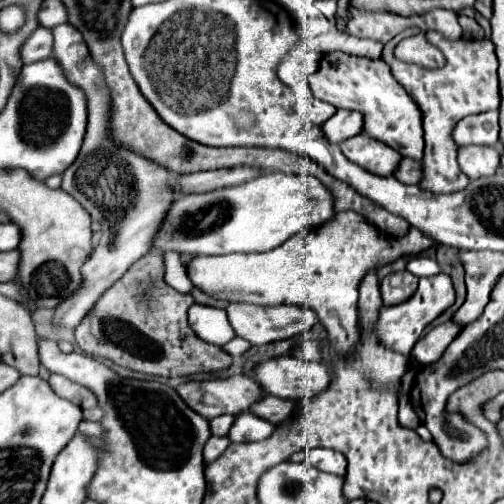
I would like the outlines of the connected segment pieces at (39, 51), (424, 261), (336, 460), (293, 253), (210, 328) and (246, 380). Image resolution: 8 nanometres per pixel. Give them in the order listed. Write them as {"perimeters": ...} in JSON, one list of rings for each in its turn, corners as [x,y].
{"perimeters":[[[[38,26],[36,34],[32,34],[28,38],[28,42],[24,42],[20,54],[24,58],[26,64],[30,62],[38,62],[38,60],[46,60],[52,56],[54,50],[54,38],[52,38],[52,30]]],[[[424,256],[412,258],[412,260],[406,264],[406,270],[412,272],[414,276],[432,276],[432,274],[438,274],[438,272],[440,272],[436,260],[424,258]]],[[[324,448],[310,450],[310,460],[308,462],[318,470],[330,472],[330,474],[336,474],[336,476],[344,476],[346,466],[348,466],[344,454],[334,452],[334,450],[324,450]]],[[[336,212],[328,222],[316,228],[308,228],[304,232],[294,234],[288,238],[282,246],[268,250],[268,252],[252,252],[252,254],[224,254],[224,256],[196,256],[188,264],[188,276],[196,288],[200,288],[204,294],[216,298],[216,300],[226,300],[226,302],[248,302],[256,306],[280,306],[280,304],[292,304],[292,306],[302,306],[310,308],[316,312],[320,324],[328,330],[330,338],[336,340],[338,352],[346,354],[358,338],[356,330],[356,320],[358,320],[358,284],[360,278],[372,270],[380,268],[388,262],[394,262],[402,254],[412,254],[426,250],[434,242],[424,236],[420,230],[410,228],[410,232],[404,238],[392,240],[384,238],[372,224],[368,224],[360,214],[356,212]]],[[[194,304],[188,310],[188,320],[190,320],[190,328],[204,342],[224,346],[226,342],[230,342],[236,336],[228,318],[226,318],[226,312],[220,310],[220,308]]],[[[246,374],[204,382],[182,382],[176,390],[192,410],[208,420],[220,414],[236,416],[264,394]]]]}

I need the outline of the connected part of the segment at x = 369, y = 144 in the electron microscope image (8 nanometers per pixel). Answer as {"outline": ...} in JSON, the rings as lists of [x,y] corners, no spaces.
{"outline":[[[364,134],[340,142],[340,150],[350,162],[378,176],[390,176],[396,168],[396,162],[400,160],[400,154],[396,150]]]}

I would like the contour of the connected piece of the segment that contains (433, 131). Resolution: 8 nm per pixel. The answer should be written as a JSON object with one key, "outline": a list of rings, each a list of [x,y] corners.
{"outline":[[[406,28],[404,32],[398,34],[388,44],[384,44],[382,50],[382,60],[392,68],[394,78],[406,88],[410,90],[412,98],[416,98],[420,110],[424,110],[424,140],[426,140],[426,148],[424,148],[424,158],[422,158],[422,178],[418,182],[418,186],[426,192],[432,194],[454,194],[464,190],[470,180],[460,174],[460,168],[456,166],[456,144],[452,142],[452,126],[468,116],[468,114],[480,114],[480,112],[488,112],[488,110],[498,110],[500,106],[500,92],[498,92],[498,60],[492,48],[490,40],[446,40],[442,34],[428,30],[426,32],[426,40],[436,46],[444,58],[446,58],[446,66],[438,68],[438,70],[428,70],[428,68],[420,68],[408,62],[402,62],[394,56],[394,48],[402,38],[408,38],[418,34],[418,28]]]}

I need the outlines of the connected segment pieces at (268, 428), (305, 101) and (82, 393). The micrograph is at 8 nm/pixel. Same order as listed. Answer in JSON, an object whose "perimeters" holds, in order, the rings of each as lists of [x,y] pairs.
{"perimeters":[[[[244,412],[240,416],[236,416],[228,438],[230,442],[256,442],[256,440],[264,440],[272,434],[274,426],[262,418],[256,418],[250,412]]],[[[296,94],[296,104],[294,104],[298,116],[304,120],[304,122],[310,122],[310,124],[316,124],[320,126],[326,118],[330,118],[336,108],[326,104],[326,102],[320,102],[316,100],[312,94]]],[[[52,374],[48,382],[50,382],[52,390],[54,390],[60,398],[66,398],[66,400],[74,402],[74,404],[80,406],[80,408],[94,408],[94,406],[96,406],[96,396],[94,396],[90,390],[86,390],[84,386],[74,384],[74,382],[70,382],[68,378],[64,378],[64,376],[60,376],[60,374]]]]}

